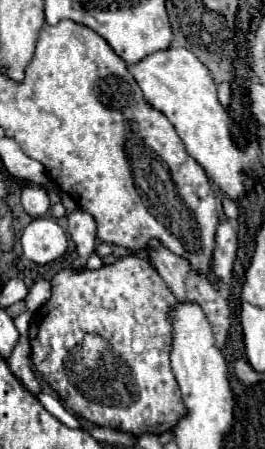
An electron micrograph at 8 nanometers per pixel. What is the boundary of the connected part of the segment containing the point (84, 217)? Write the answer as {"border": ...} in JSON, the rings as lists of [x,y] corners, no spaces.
{"border":[[[79,208],[69,216],[69,234],[75,242],[77,258],[71,260],[69,268],[85,268],[85,262],[95,254],[95,220],[89,214],[83,214]]]}

